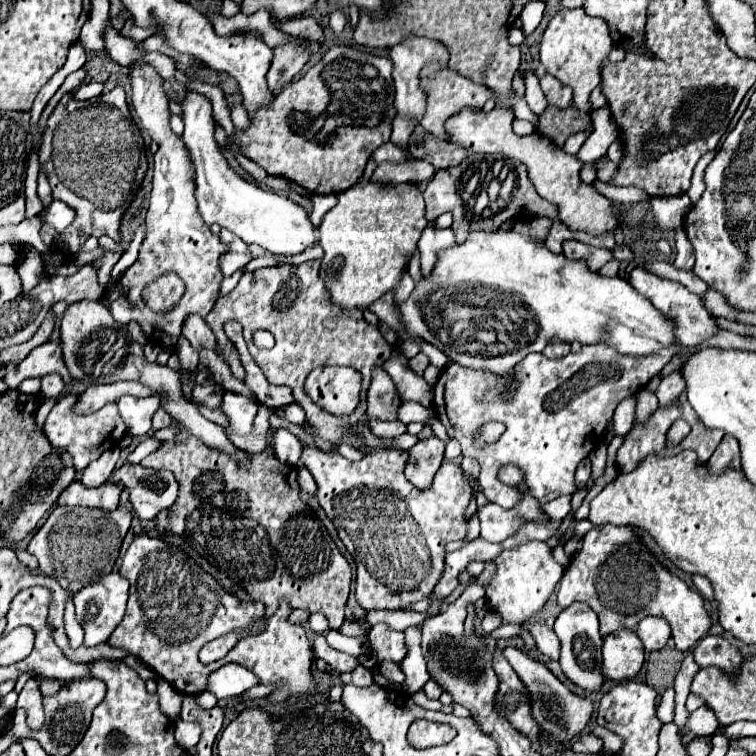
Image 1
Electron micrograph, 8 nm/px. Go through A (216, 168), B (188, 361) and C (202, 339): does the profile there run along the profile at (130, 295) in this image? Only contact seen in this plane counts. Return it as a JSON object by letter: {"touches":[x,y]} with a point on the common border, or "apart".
{"A":{"touches":[193,182]},"B":{"touches":[176,343]},"C":{"touches":[186,319]}}

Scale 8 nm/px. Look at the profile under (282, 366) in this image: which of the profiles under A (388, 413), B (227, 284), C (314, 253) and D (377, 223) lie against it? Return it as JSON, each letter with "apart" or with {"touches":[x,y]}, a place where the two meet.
{"A":{"touches":[370,378]},"B":{"touches":[234,287]},"C":{"touches":[302,263]},"D":{"touches":[329,293]}}

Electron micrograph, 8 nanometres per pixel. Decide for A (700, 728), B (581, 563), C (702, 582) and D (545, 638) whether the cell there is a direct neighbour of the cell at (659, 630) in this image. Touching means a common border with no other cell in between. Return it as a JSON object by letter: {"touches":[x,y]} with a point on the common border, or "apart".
{"A":"apart","B":{"touches":[657,616]},"C":"apart","D":"apart"}

